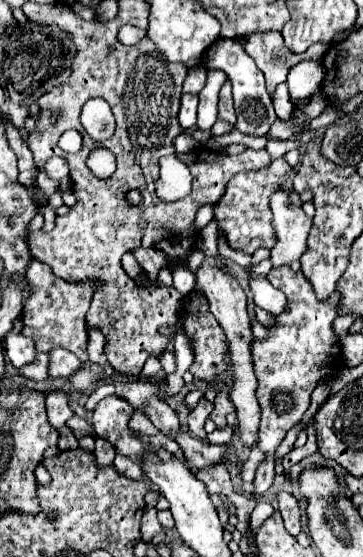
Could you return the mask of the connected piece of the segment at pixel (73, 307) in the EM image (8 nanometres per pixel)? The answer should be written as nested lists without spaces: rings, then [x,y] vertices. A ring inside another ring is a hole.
[[[31,260],[25,272],[25,280],[31,286],[31,294],[23,306],[23,334],[35,340],[37,352],[49,352],[57,346],[71,350],[83,364],[89,362],[87,356],[87,328],[85,314],[89,310],[95,288],[101,284],[99,280],[83,280],[83,282],[67,282],[57,278],[51,268],[39,260]]]

